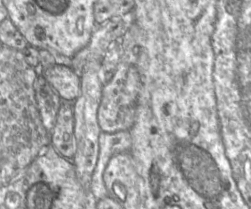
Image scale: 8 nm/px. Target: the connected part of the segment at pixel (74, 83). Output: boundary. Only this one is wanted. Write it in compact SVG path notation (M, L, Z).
M70 60L47 69L38 69L62 101L73 103L80 94L79 73L70 66Z

